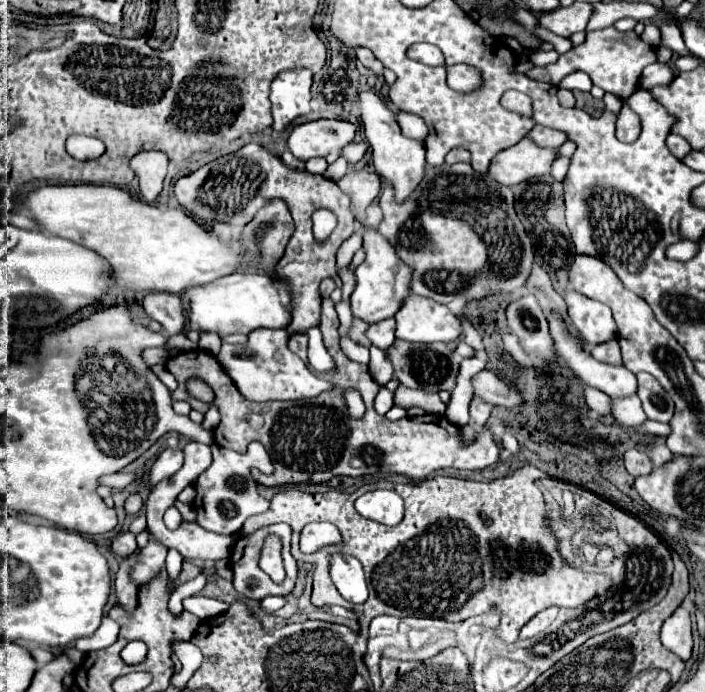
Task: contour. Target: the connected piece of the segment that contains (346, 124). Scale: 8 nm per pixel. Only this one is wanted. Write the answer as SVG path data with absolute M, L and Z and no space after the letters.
M343 119L307 121L291 131L287 147L297 159L307 161L311 157L325 157L327 153L345 147L355 137L355 133L357 125L351 121Z

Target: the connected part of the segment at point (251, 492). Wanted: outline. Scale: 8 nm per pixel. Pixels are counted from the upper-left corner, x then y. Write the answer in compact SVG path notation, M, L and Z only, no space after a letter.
M253 441L245 454L235 453L231 449L223 449L219 445L213 445L211 449L213 449L213 463L195 481L197 497L193 501L193 509L197 513L197 523L203 529L219 533L219 535L235 535L243 527L247 517L265 513L269 509L269 501L259 495L257 483L251 477L249 469L257 468L261 473L271 475L273 461L271 461L269 453L265 451L263 443L259 443L259 441Z

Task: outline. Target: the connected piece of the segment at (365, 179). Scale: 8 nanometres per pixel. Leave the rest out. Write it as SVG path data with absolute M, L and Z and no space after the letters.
M357 171L357 173L349 173L343 179L339 179L337 185L351 199L355 221L357 223L365 221L365 209L379 195L379 189L381 189L379 177L375 173Z

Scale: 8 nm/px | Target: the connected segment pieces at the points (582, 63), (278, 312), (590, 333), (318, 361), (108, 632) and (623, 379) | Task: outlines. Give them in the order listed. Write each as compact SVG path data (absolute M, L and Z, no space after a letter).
M607 27L601 31L587 33L587 39L581 43L581 47L573 47L571 51L563 53L557 63L551 63L545 67L533 67L531 71L527 71L527 75L535 81L545 81L545 83L557 85L569 73L585 71L593 79L593 85L615 93L623 101L637 89L643 67L655 63L655 61L657 61L655 47L645 43L635 31L621 33L615 27Z
M237 271L203 287L187 289L181 295L181 303L191 327L195 327L197 331L211 331L221 337L227 337L231 333L247 335L255 327L279 329L287 327L287 323L291 321L291 295L287 291L287 285L257 271Z
M567 289L563 295L567 303L567 315L579 335L591 345L615 339L617 325L611 317L611 309L595 299L587 299L573 289Z
M313 327L309 333L309 363L315 369L323 369L327 371L335 371L335 361L331 359L327 347L323 345L323 335L319 331L319 327Z
M103 615L101 627L93 635L78 639L75 646L83 653L89 653L95 649L105 649L115 643L117 633L119 633L119 625L109 615Z
M547 311L547 321L549 321L549 329L551 329L551 337L555 341L555 349L559 353L559 357L565 361L565 365L585 383L591 385L603 393L607 393L609 397L625 397L637 391L637 379L631 371L627 371L623 365L611 365L611 363L603 363L593 359L589 353L583 351L583 341L579 337L573 337L567 331L567 323L563 323L563 319L559 319L559 315L555 315L555 311Z

